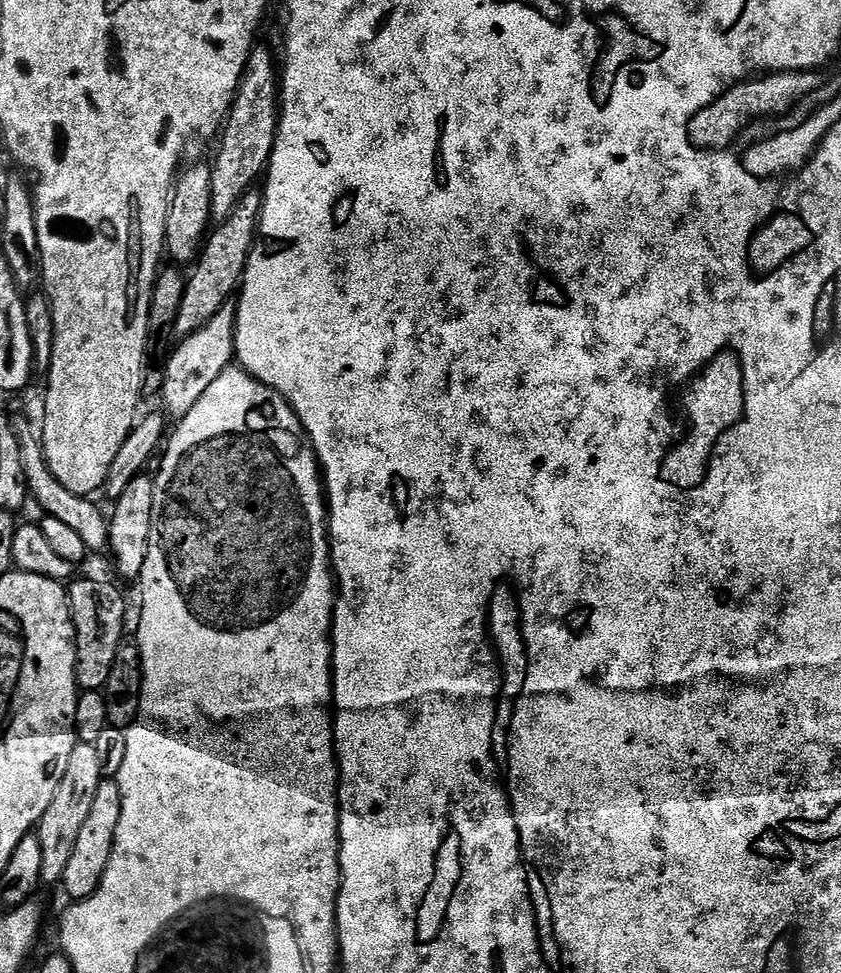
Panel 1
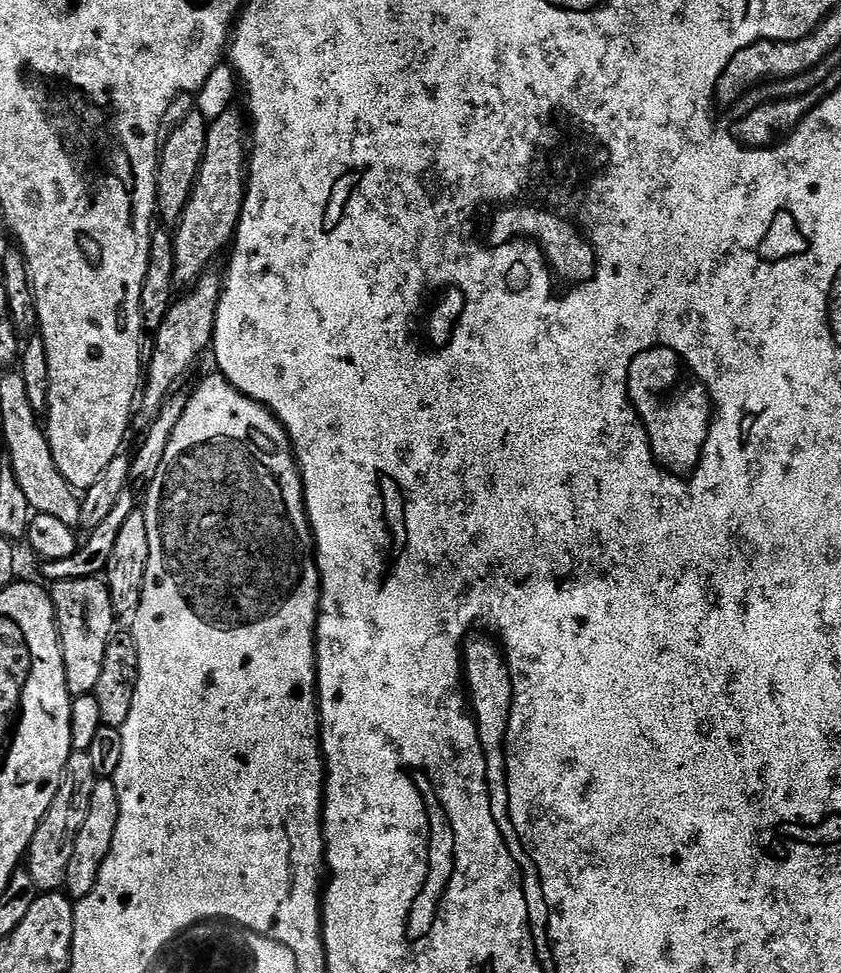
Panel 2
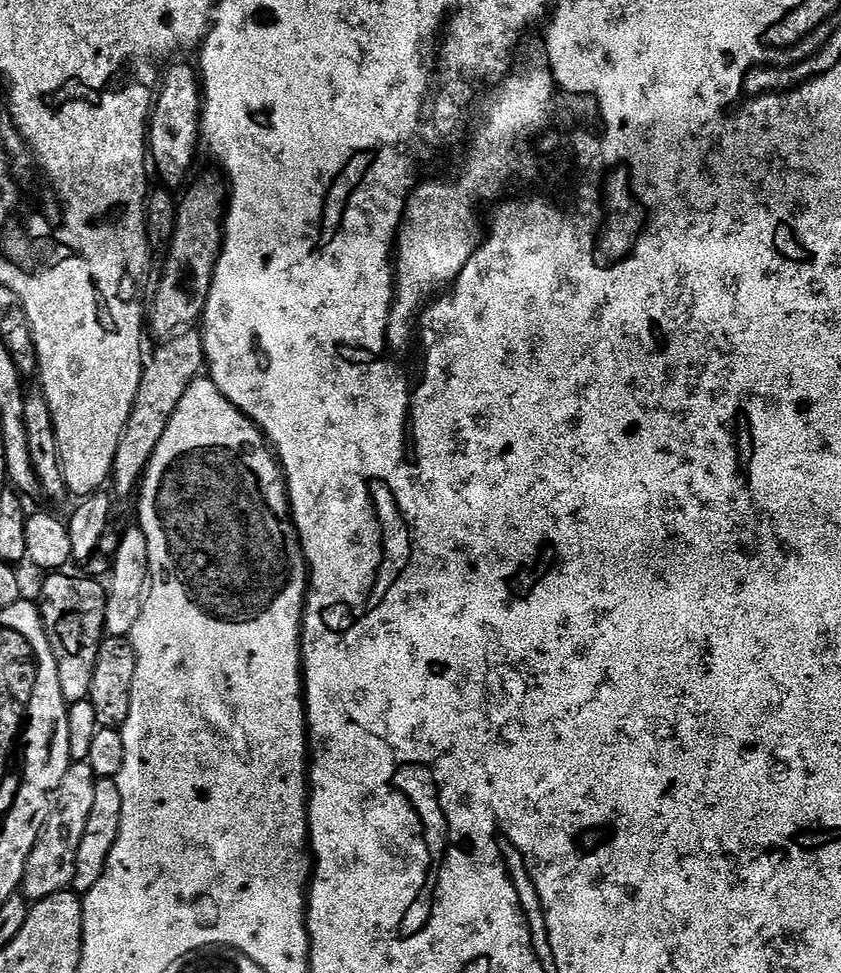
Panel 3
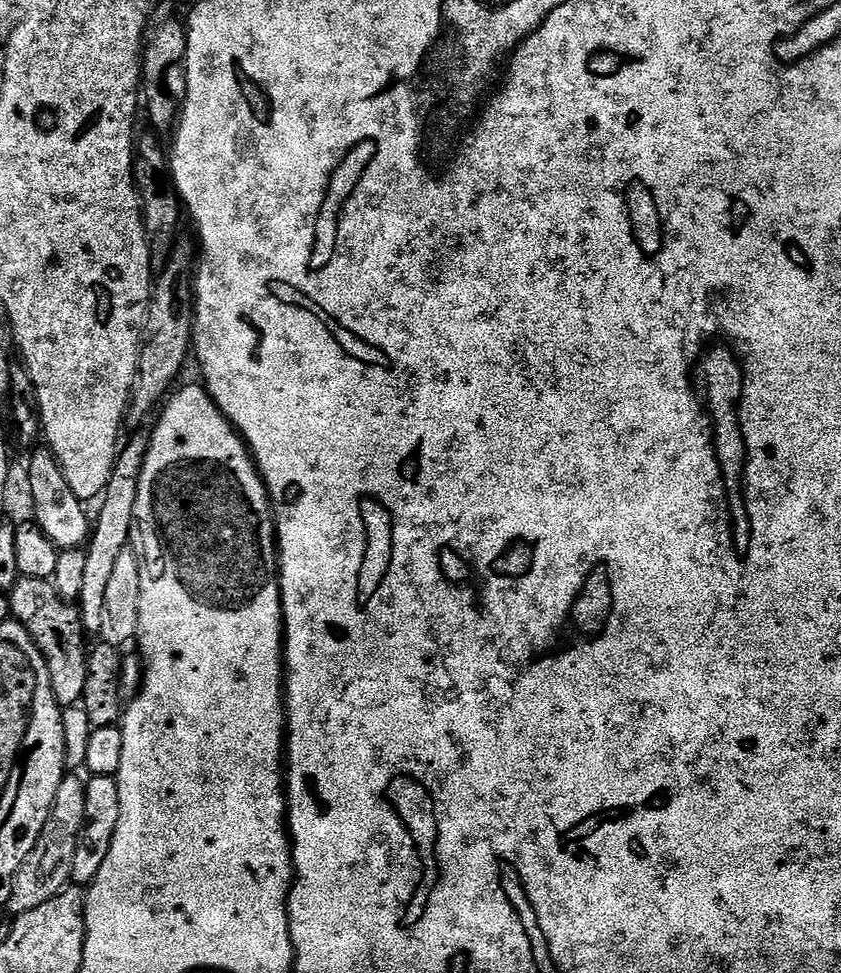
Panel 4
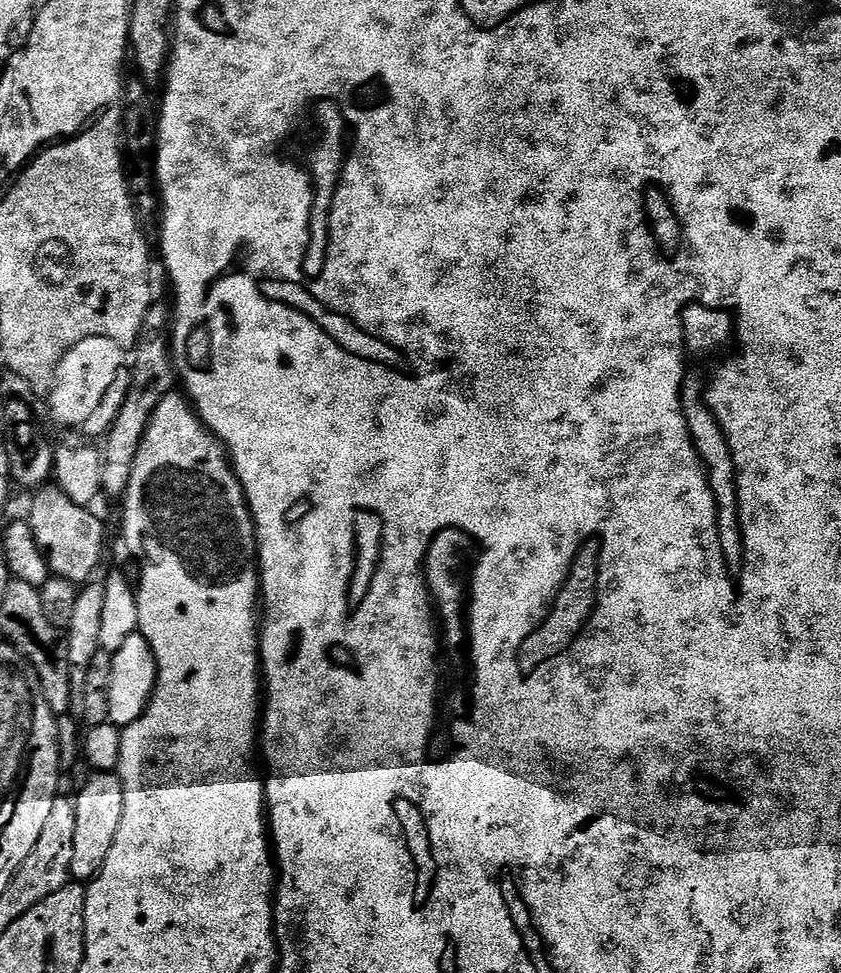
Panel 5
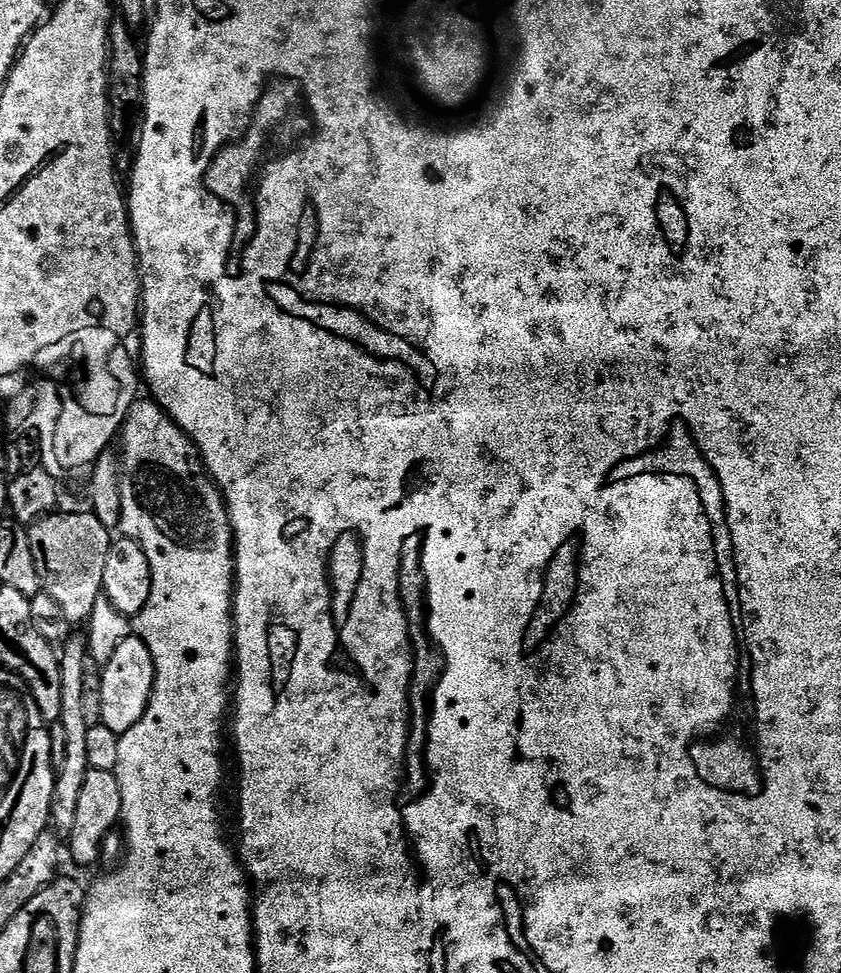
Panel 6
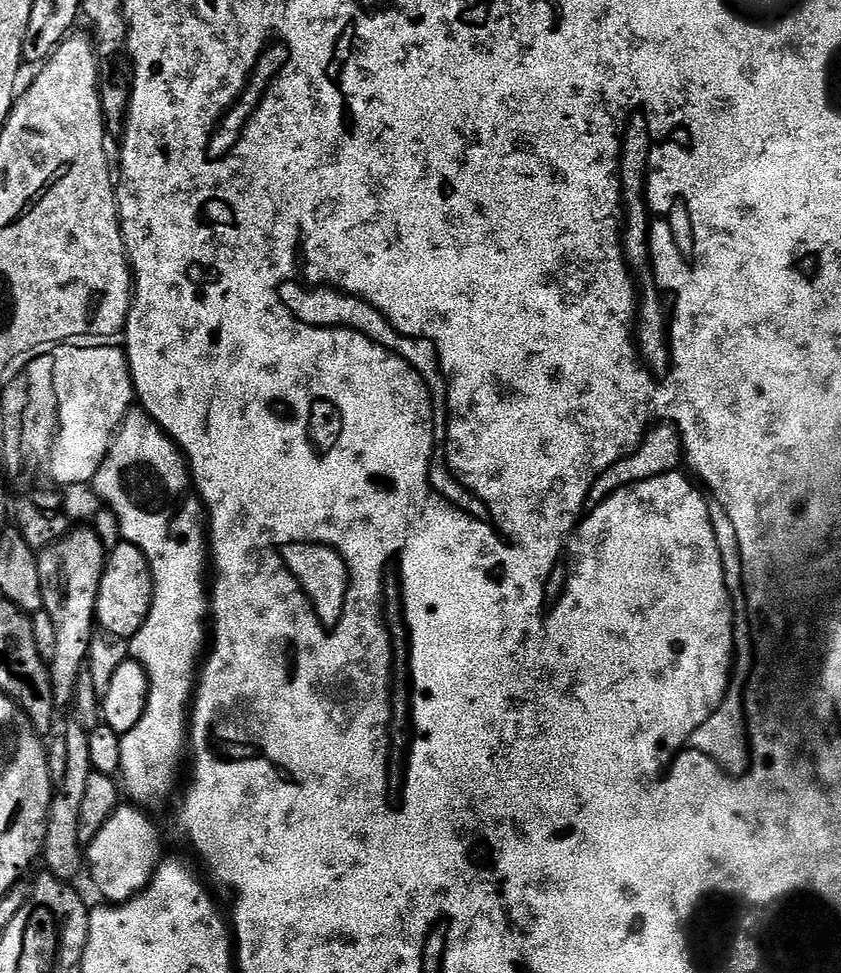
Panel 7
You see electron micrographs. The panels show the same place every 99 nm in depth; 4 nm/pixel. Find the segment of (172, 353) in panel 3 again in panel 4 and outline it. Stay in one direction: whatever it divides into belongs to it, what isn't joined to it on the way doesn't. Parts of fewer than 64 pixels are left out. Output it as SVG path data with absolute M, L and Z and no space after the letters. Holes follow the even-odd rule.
M136 440L133 444L125 443L116 461L112 477L102 497L104 505L100 513L95 513L94 527L90 532L88 558L86 560L86 575L82 582L82 594L78 601L80 617L84 623L85 633L99 633L104 621L106 606L106 586L110 586L110 577L114 575L114 566L118 566L118 558L126 554L124 548L128 539L134 536L134 521L136 519L136 503L140 490L140 477L144 475L144 458L148 454L149 441Z

